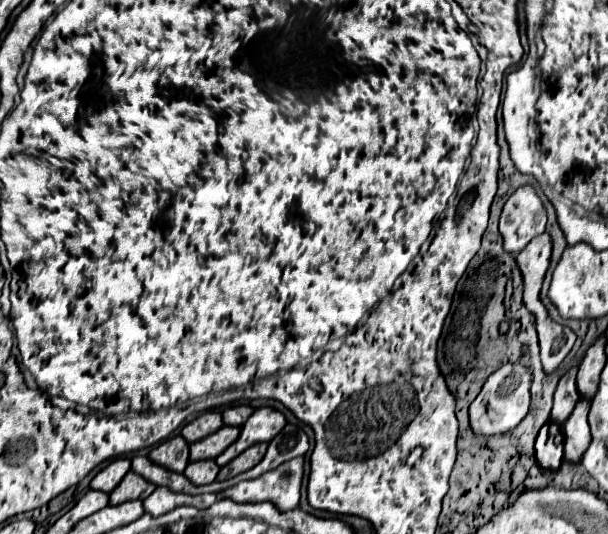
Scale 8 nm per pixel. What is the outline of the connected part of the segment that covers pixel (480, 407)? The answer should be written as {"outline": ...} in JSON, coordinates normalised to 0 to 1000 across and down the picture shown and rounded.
{"outline":[[[836,680],[816,691],[803,713],[796,717],[786,743],[776,751],[773,773],[773,800],[783,815],[819,815],[845,803],[868,773],[872,758],[872,699],[855,680]]]}

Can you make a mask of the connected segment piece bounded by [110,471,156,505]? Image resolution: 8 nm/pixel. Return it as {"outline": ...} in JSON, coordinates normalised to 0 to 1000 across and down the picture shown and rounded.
{"outline":[[[211,882],[207,893],[197,901],[197,908],[181,923],[181,946],[197,946],[197,942],[217,938],[217,934],[240,934],[253,916],[257,916],[257,908],[250,908],[227,886]]]}

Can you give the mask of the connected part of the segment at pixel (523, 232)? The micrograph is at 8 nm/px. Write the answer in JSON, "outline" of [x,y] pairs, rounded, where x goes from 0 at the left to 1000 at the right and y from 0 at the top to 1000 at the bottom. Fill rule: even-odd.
{"outline":[[[855,350],[829,380],[822,403],[822,436],[829,448],[829,470],[859,470],[882,440],[898,429],[898,391],[875,350]]]}

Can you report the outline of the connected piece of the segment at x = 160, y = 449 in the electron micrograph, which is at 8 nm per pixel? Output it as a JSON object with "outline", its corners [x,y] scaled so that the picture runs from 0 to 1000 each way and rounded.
{"outline":[[[296,815],[283,818],[283,822],[263,830],[260,837],[253,837],[243,856],[273,878],[303,886],[303,878],[309,871],[309,830]]]}

